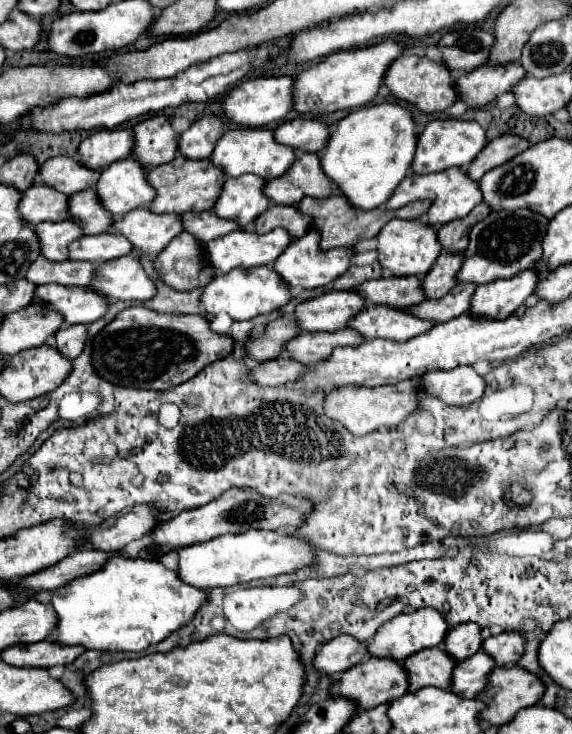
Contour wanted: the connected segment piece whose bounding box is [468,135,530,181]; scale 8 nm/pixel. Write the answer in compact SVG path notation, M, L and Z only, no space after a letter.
M500 135L496 139L492 139L482 153L478 153L478 157L472 161L468 175L474 181L480 181L484 173L488 173L494 167L500 167L504 163L508 163L512 157L516 157L518 153L526 151L530 147L530 141L526 137L520 135Z

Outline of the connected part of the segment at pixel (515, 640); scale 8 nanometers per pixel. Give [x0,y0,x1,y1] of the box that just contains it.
[482,633,524,667]

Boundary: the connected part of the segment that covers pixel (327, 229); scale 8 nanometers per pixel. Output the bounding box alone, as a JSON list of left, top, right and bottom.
[298,195,432,251]

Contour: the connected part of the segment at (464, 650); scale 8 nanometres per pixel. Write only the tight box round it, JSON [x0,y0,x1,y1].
[442,623,480,661]

